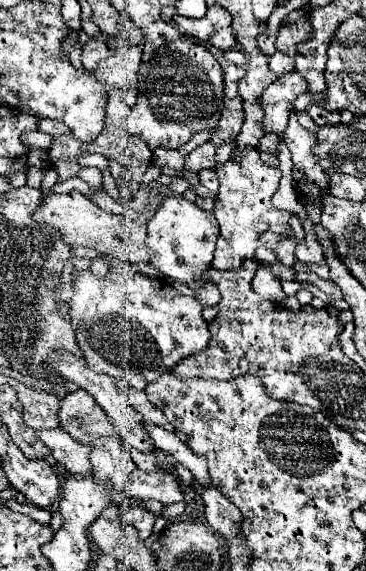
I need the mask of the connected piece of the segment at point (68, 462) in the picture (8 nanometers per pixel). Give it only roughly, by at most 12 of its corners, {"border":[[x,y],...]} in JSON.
{"border":[[60,427],[38,431],[54,459],[70,475],[92,471],[92,447]]}

